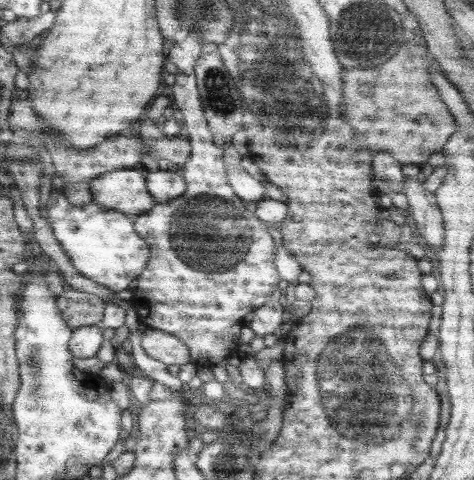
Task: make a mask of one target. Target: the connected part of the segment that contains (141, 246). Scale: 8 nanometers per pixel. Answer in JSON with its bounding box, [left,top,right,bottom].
[45,190,150,293]

